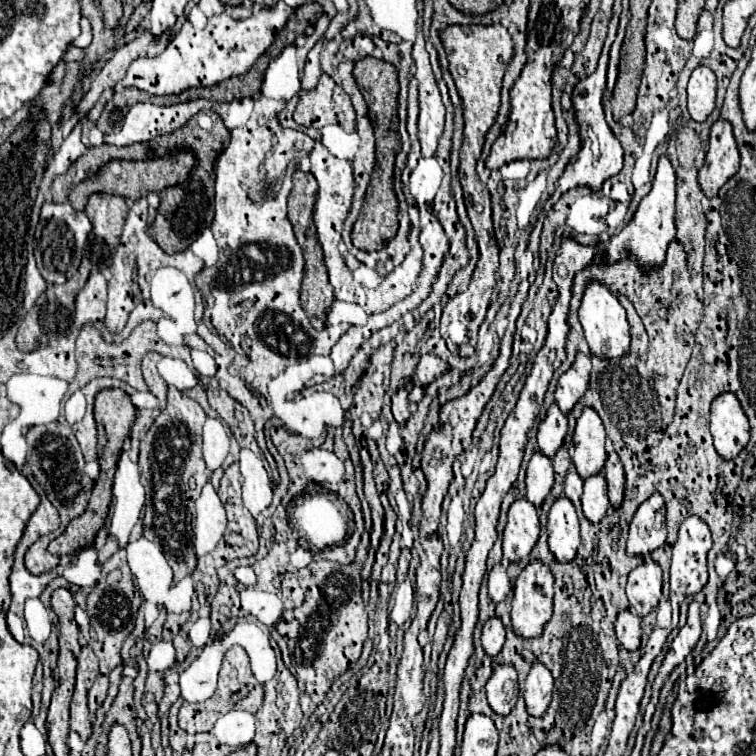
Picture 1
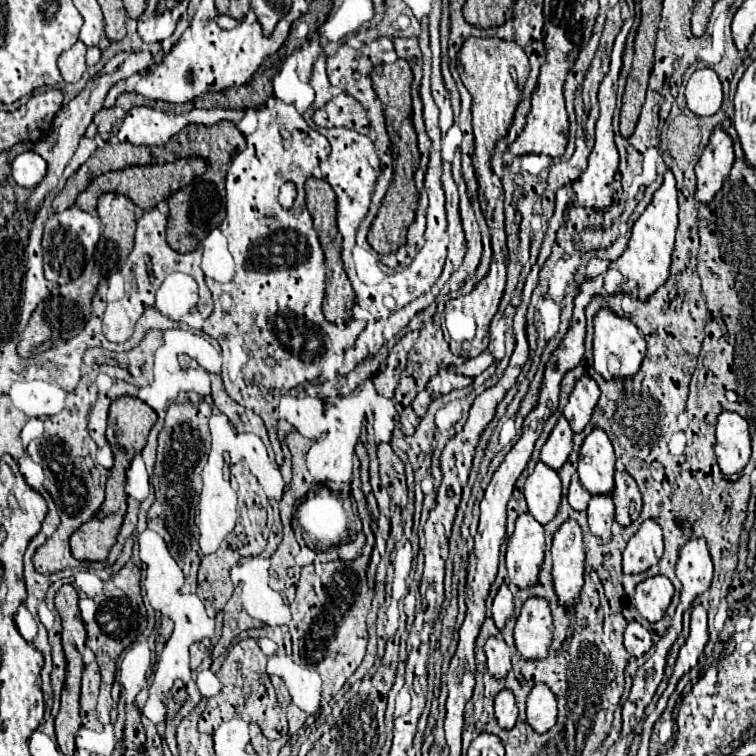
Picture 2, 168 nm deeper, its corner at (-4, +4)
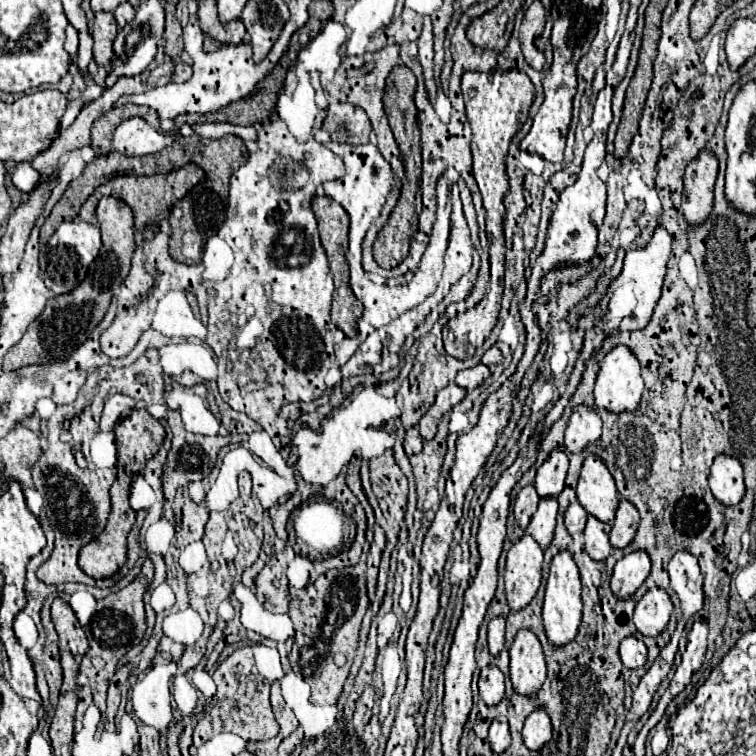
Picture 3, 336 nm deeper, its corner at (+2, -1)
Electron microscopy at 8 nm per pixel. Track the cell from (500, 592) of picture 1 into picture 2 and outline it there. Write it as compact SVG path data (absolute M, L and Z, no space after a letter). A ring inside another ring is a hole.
M502 585L492 603L492 619L498 629L504 629L504 625L510 621L512 615L514 615L514 597L508 585Z

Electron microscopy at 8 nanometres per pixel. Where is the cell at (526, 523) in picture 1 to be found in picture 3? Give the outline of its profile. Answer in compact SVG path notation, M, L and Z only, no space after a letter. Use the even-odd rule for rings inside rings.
M528 534L508 550L504 584L508 606L512 610L522 610L534 598L542 580L542 560L540 544Z

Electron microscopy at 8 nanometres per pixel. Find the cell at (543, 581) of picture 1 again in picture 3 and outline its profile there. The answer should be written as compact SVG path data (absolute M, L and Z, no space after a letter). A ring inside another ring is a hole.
M518 630L510 646L510 680L520 694L536 694L546 680L546 660L538 636Z

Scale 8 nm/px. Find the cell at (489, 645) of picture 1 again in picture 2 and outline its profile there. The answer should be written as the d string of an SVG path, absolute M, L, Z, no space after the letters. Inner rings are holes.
M490 637L486 641L486 657L488 657L488 673L494 679L504 679L510 671L510 649L500 637Z

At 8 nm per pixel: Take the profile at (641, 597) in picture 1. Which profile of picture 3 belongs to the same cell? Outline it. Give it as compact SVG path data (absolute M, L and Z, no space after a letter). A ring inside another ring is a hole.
M650 588L636 604L634 624L644 636L658 636L672 614L670 596L662 588Z

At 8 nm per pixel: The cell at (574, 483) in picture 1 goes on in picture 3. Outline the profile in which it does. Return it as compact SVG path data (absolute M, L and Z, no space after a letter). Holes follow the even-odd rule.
M572 502L572 504L568 506L566 514L564 514L564 524L566 524L566 528L568 528L570 534L578 534L578 532L584 530L586 518L588 518L586 510L584 510L578 502Z

